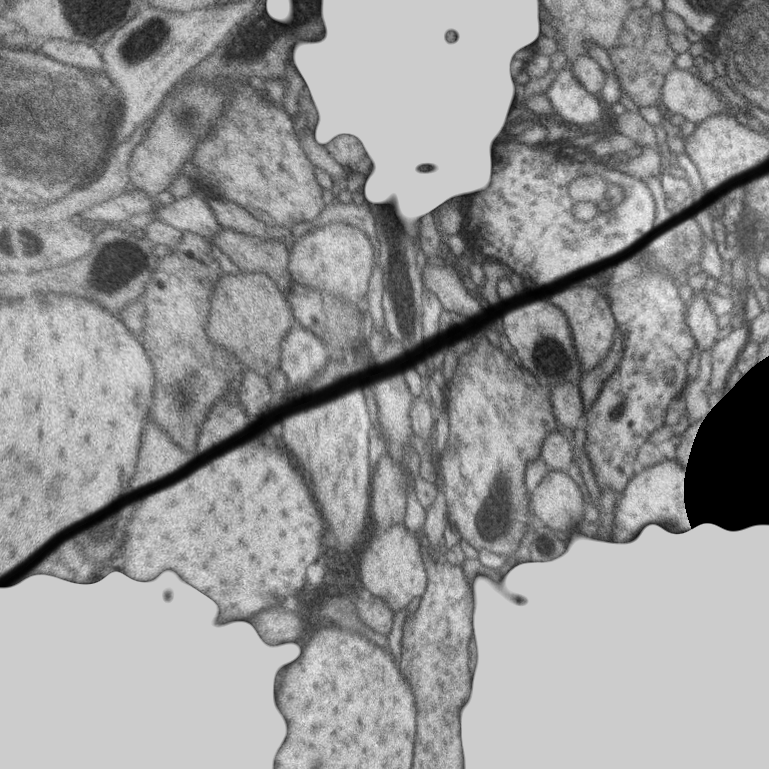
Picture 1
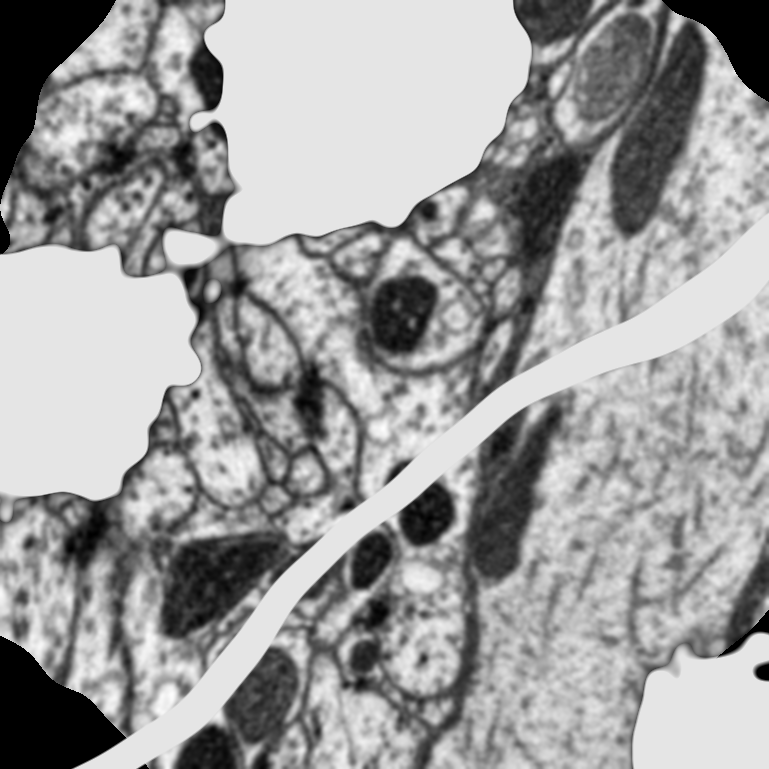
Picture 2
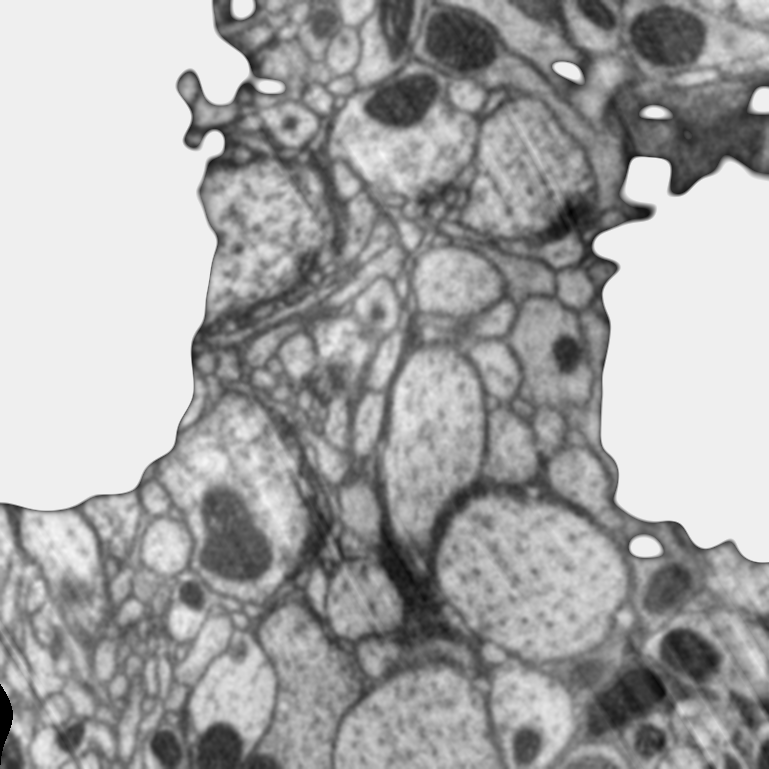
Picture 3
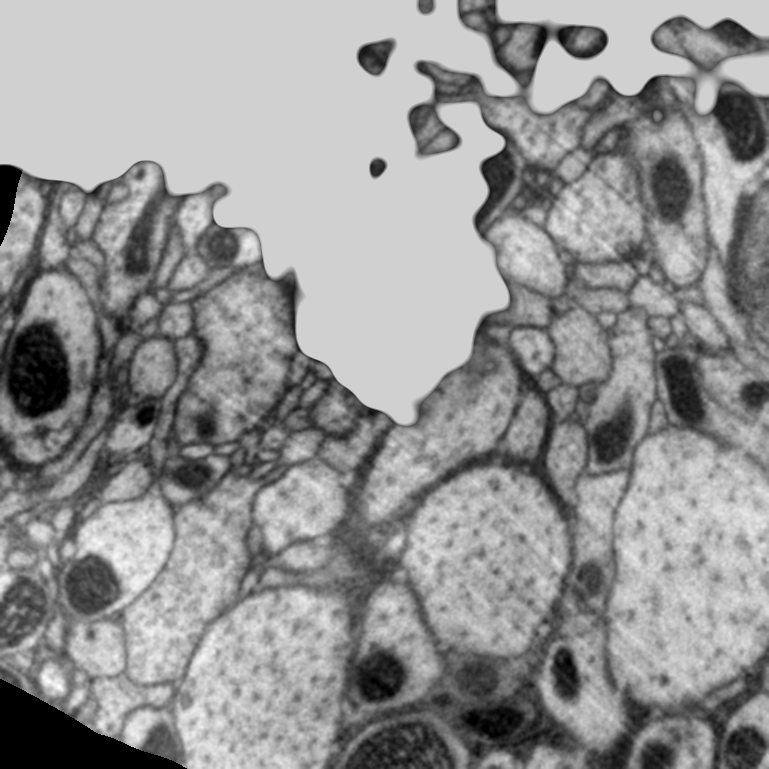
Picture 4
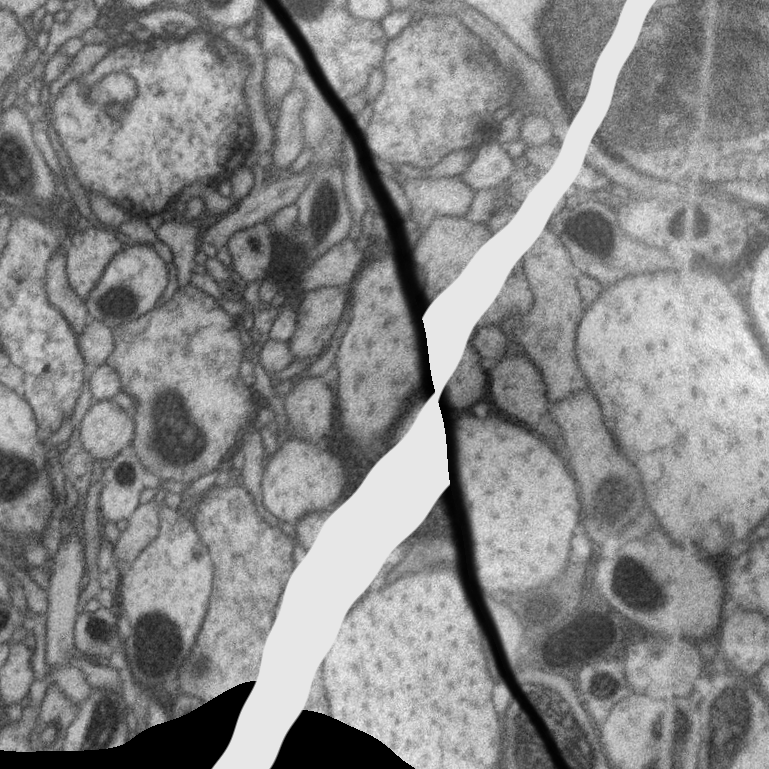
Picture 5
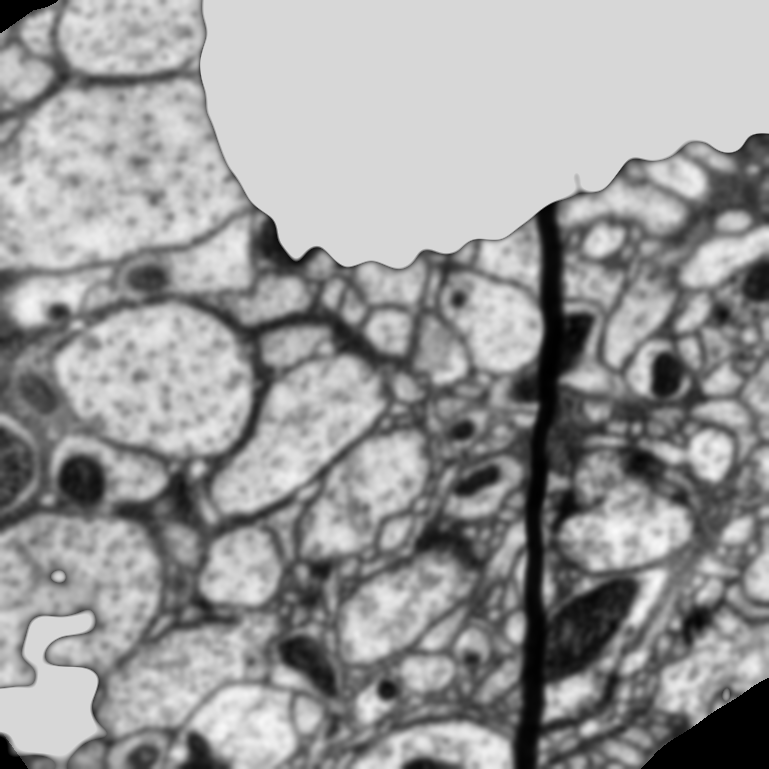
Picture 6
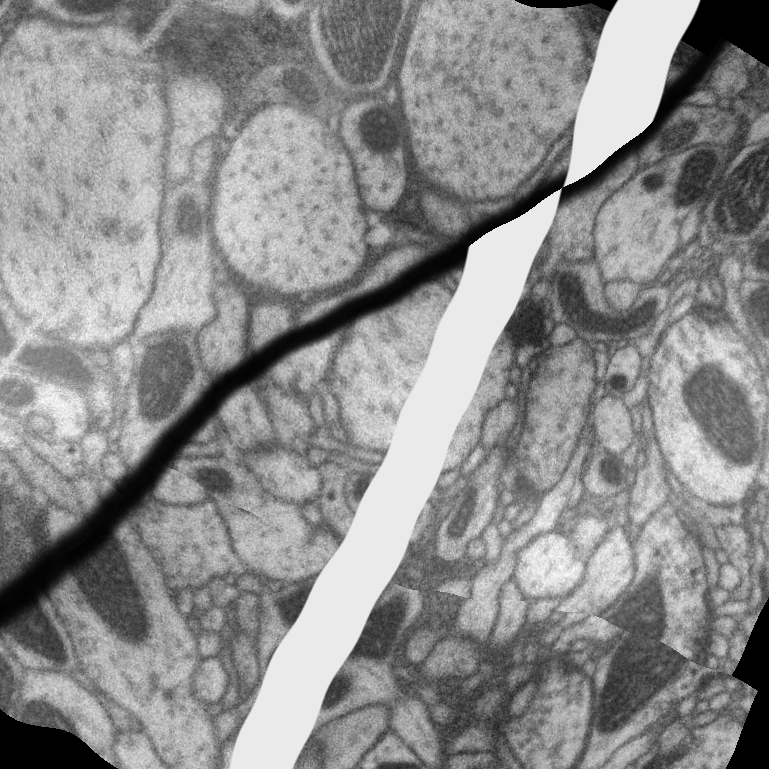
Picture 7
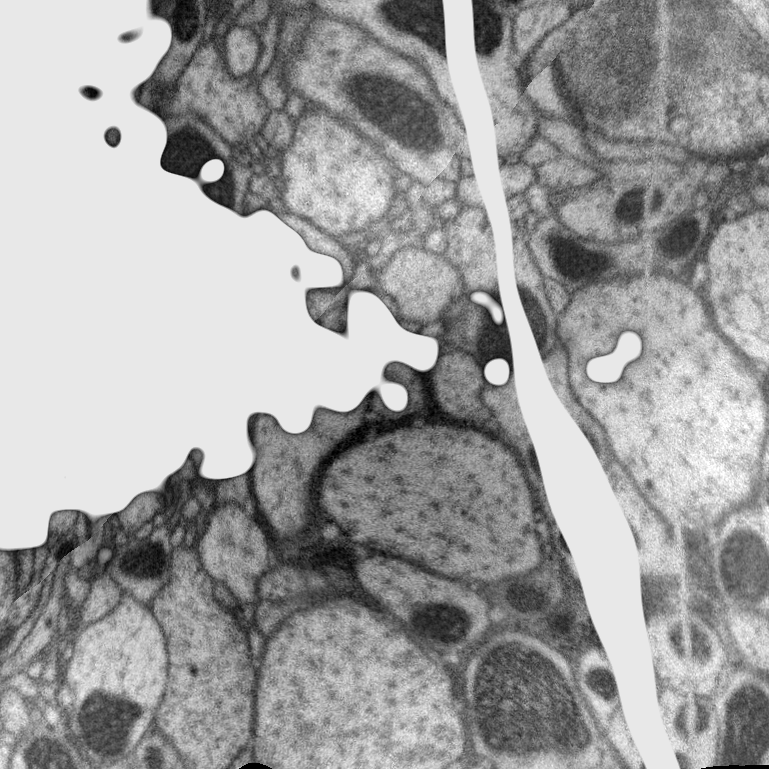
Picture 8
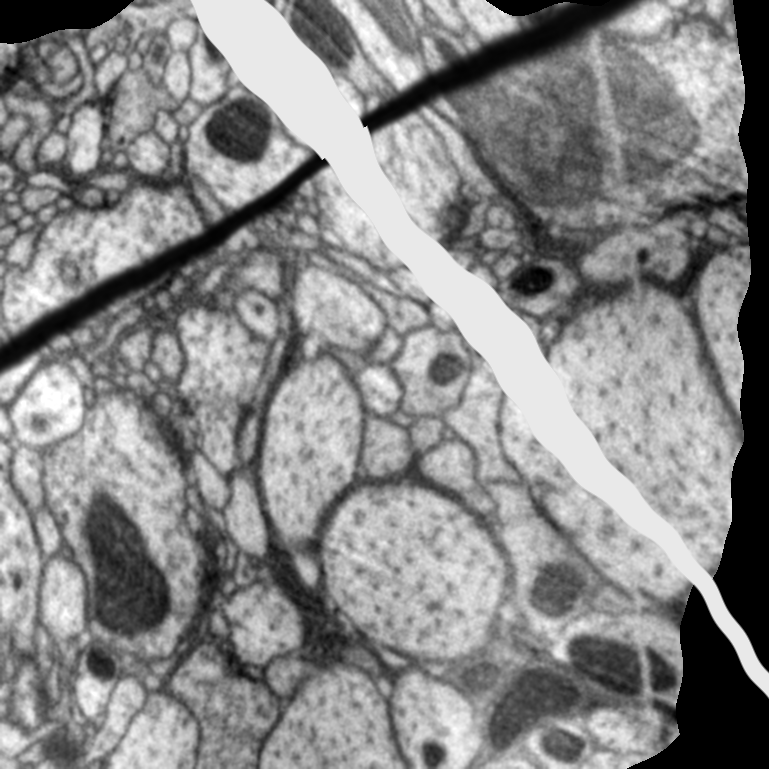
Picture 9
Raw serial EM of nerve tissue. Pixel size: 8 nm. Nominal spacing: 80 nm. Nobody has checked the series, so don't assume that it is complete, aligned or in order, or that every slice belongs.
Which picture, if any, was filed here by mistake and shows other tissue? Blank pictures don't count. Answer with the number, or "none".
2

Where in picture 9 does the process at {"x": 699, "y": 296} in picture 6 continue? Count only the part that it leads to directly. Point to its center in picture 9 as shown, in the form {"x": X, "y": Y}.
{"x": 177, "y": 76}

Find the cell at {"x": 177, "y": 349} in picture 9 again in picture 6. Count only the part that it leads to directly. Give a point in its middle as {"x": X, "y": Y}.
{"x": 478, "y": 493}

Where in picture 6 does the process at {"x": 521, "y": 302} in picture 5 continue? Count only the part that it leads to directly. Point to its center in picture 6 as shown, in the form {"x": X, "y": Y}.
{"x": 384, "y": 274}

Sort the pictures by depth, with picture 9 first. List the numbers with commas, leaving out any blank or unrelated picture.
9, 3, 5, 1, 4, 8, 6, 7

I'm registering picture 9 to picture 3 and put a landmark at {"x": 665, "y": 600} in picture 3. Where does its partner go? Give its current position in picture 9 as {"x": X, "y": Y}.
{"x": 553, "y": 594}

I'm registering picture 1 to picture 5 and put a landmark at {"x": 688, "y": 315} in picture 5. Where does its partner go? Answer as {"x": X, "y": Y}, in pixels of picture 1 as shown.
{"x": 33, "y": 336}

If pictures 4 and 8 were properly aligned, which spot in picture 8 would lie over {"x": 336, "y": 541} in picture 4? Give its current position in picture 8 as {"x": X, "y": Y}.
{"x": 284, "y": 556}

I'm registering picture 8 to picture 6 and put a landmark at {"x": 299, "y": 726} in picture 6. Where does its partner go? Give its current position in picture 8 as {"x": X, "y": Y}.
{"x": 92, "y": 618}

